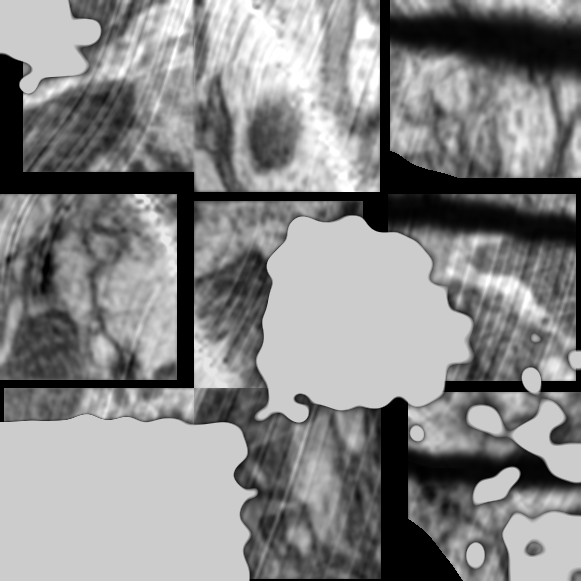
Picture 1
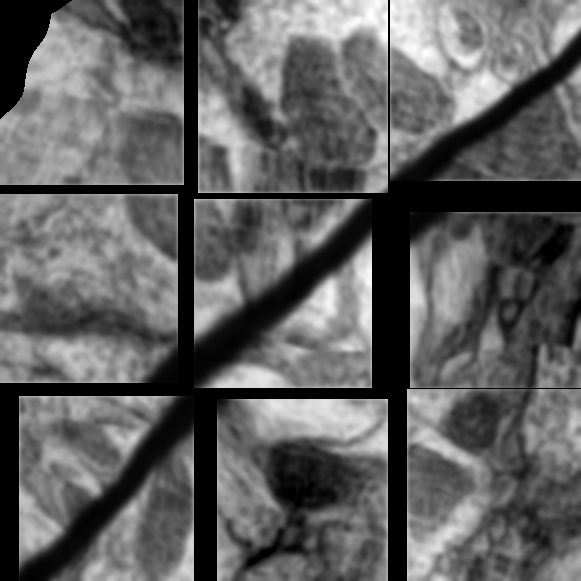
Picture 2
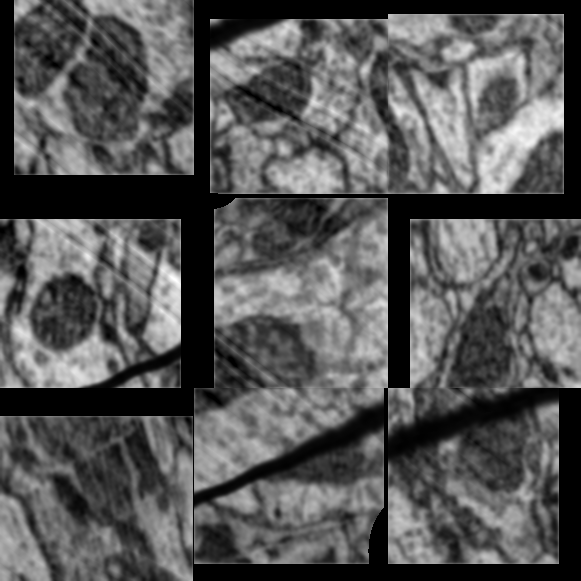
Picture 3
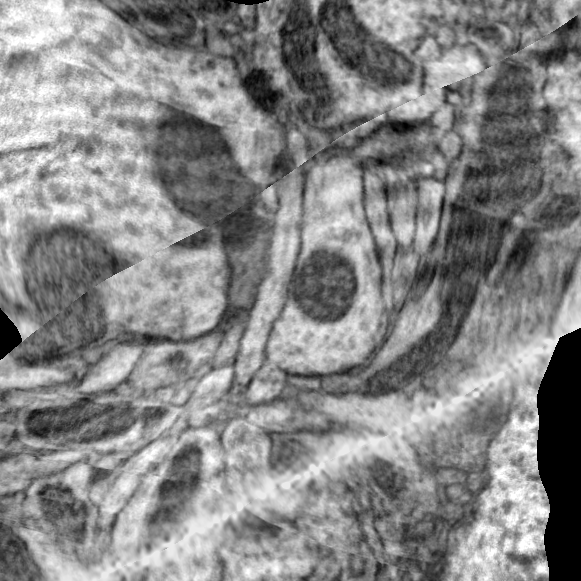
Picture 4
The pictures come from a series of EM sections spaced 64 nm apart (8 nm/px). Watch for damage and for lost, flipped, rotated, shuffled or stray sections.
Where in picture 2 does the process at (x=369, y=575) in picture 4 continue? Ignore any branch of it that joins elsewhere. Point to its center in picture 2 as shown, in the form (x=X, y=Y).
(x=350, y=546)

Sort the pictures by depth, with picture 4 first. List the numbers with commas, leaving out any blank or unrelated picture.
4, 3, 2, 1

